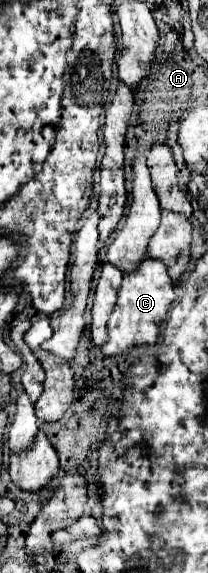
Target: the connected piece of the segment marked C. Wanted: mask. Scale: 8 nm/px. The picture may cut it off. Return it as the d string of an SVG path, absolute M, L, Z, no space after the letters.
M145 259L135 273L123 277L117 305L109 317L109 341L101 347L105 357L121 357L137 345L155 345L159 337L161 323L167 315L169 305L175 301L173 283L167 275L167 269L157 259Z

